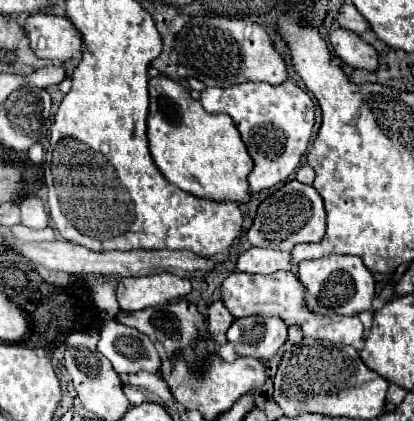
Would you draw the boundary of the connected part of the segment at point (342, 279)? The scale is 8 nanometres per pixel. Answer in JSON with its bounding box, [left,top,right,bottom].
[298,256,376,316]

